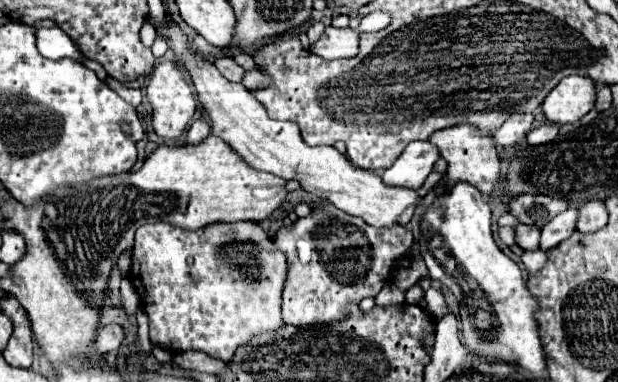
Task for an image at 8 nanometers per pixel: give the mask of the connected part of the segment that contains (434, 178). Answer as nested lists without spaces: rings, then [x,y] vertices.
[[[432,171],[430,175],[427,177],[424,185],[417,191],[420,197],[424,198],[425,195],[434,187],[434,185],[438,184],[445,175],[440,175],[440,173],[436,173]]]

